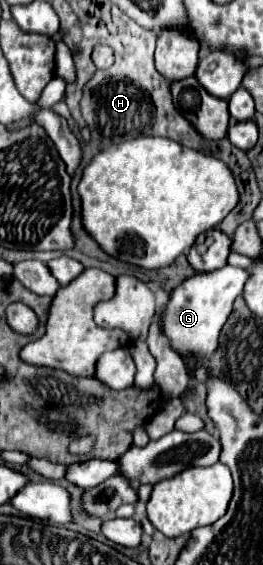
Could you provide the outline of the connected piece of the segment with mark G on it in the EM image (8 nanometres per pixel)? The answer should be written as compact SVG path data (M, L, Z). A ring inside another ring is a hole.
M225 266L209 274L197 274L185 280L179 288L175 288L169 298L169 304L161 308L161 326L165 334L171 338L173 348L177 352L183 352L183 348L193 348L191 352L203 352L203 356L207 356L209 360L217 348L219 332L231 314L233 300L243 292L247 278L247 270Z

